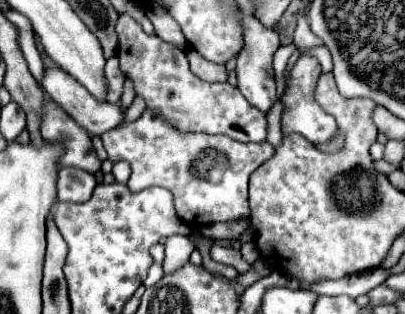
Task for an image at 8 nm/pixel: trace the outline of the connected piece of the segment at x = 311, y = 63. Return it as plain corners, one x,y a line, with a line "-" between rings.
302,53
300,59
296,61
292,75
290,75
290,87
288,91
282,95
284,101
284,115
282,115
282,131
284,133
300,133
304,135
308,141
312,141
314,145
326,143
330,141
330,137
334,137
334,133
338,133
338,123
334,121
332,115
328,115
324,109
320,109
320,105
316,105
314,101
314,89
316,89
316,81
320,77
320,63
316,57

